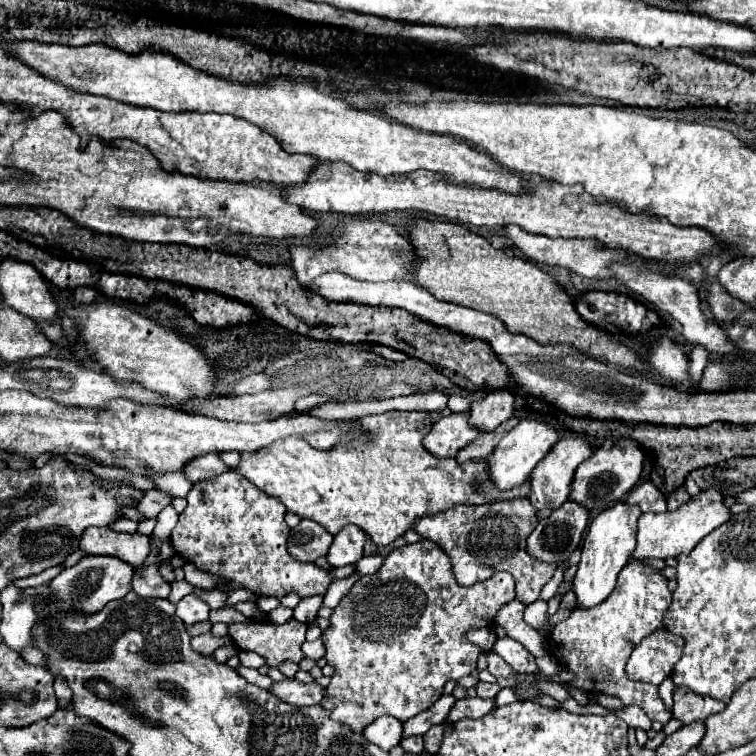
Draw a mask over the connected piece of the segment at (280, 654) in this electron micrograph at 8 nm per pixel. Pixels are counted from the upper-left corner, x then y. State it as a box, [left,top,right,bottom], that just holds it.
[228,619,306,667]

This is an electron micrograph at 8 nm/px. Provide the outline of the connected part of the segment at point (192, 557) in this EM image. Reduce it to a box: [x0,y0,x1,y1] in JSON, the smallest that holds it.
[170,471,334,599]

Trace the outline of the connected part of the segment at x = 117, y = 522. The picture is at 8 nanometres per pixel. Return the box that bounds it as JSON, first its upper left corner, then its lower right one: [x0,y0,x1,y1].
[110,517,136,533]

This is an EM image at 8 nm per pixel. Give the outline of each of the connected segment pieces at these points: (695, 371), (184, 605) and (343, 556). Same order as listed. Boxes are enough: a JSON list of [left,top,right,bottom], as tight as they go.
[[690,345,708,381],[176,595,210,625],[328,525,366,567]]

